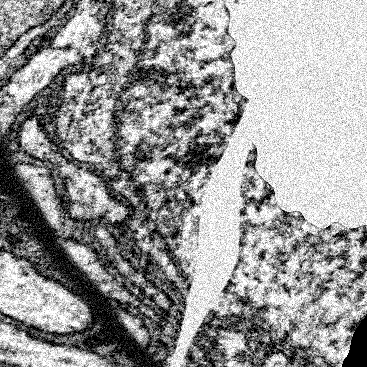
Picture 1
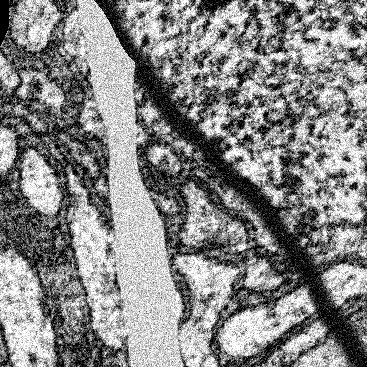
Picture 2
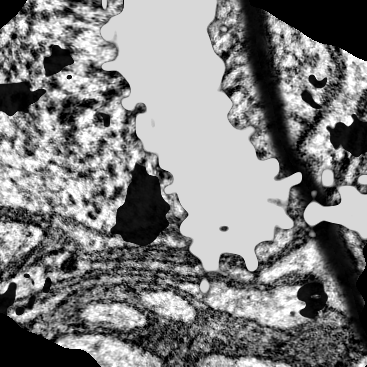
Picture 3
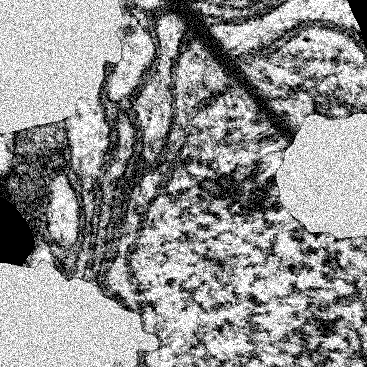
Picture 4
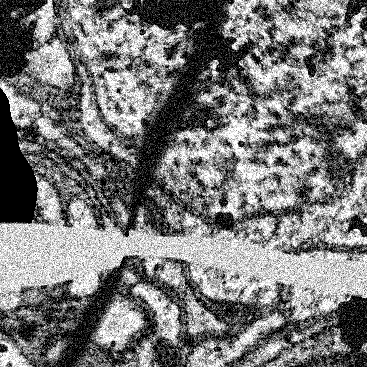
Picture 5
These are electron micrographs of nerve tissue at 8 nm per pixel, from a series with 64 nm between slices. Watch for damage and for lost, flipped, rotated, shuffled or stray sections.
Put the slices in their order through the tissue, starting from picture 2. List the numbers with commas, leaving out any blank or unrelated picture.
2, 1, 4, 3, 5

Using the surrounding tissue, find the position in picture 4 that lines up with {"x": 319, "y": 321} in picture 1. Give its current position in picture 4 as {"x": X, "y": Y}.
{"x": 181, "y": 358}

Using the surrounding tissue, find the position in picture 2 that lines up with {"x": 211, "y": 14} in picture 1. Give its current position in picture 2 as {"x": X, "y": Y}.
{"x": 366, "y": 165}

